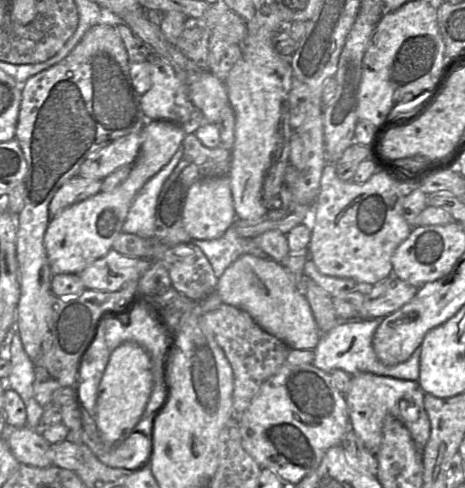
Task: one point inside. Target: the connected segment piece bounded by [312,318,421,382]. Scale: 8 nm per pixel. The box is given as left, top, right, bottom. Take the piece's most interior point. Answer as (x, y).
(348, 346)

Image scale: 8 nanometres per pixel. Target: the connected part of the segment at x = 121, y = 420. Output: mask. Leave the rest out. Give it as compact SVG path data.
M124 342L110 354L96 393L95 424L103 442L110 447L120 445L141 420L153 385L150 357L133 342Z

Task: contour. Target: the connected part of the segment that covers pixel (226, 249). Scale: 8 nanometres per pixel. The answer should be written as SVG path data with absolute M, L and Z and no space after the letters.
M235 219L235 226L231 226L223 236L212 240L191 240L191 244L197 246L208 259L216 279L223 275L225 270L240 256L251 254L261 258L269 258L257 246L252 238L241 237L237 233L236 226L239 219Z

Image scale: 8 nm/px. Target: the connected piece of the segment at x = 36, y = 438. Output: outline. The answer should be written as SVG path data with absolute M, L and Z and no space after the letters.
M26 425L22 428L11 428L5 432L3 438L20 465L38 468L51 465L50 445L42 437L41 429L32 429Z

